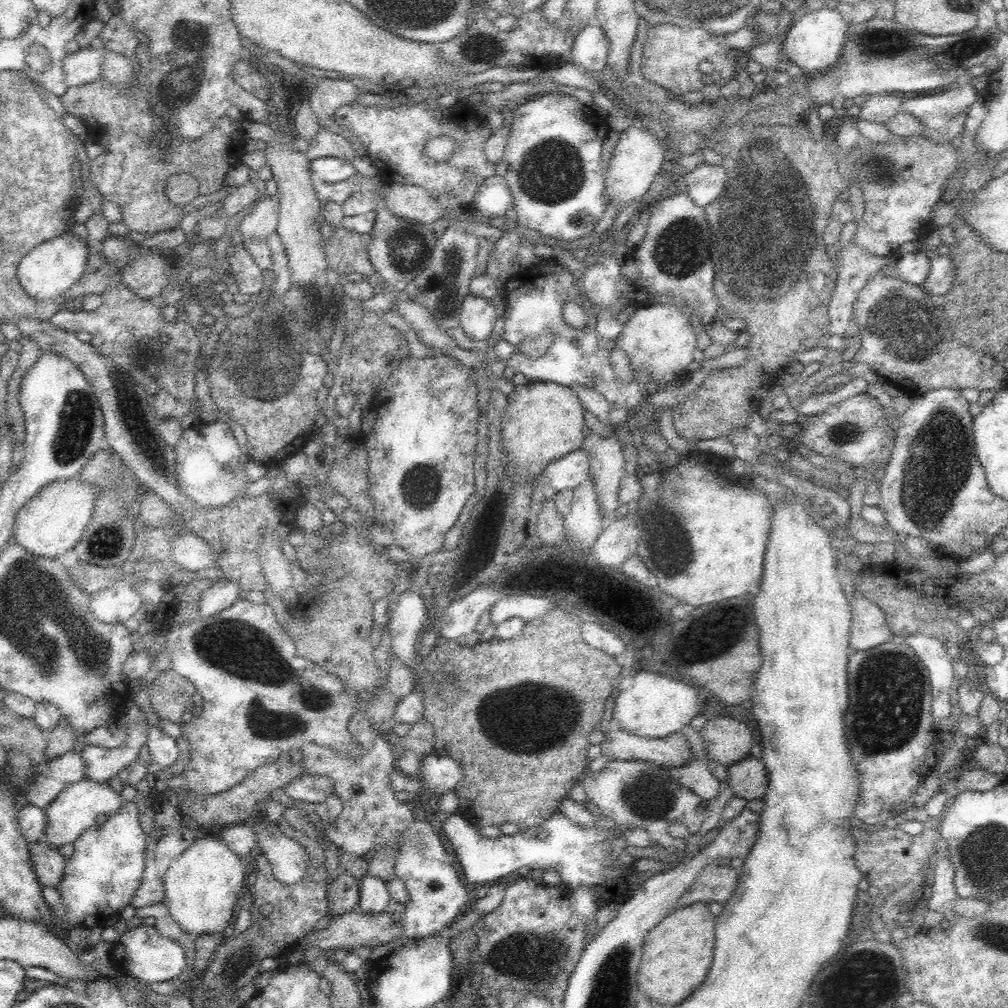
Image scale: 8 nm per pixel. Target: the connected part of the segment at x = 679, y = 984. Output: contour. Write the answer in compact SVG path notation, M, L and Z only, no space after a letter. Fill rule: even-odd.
M696 903L674 909L646 936L646 952L641 958L638 986L656 1004L684 1002L706 978L714 954L714 920L710 904Z

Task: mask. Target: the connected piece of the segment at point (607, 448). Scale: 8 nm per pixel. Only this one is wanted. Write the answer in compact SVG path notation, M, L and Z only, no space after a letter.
M585 428L585 439L581 448L589 454L589 474L594 481L600 509L604 512L602 516L612 514L614 508L620 506L618 490L626 475L622 445L613 433L609 438L604 438L600 433L593 434Z

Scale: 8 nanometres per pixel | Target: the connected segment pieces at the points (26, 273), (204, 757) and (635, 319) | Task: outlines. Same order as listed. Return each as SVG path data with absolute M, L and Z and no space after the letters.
M72 230L64 231L60 236L51 238L30 250L19 262L17 279L28 296L41 302L62 300L66 290L77 281L81 281L88 260L87 243Z
M241 596L234 604L221 610L218 614L202 617L197 616L186 623L180 623L176 628L171 628L170 626L170 628L164 632L164 635L166 635L165 648L170 651L170 668L189 681L192 681L192 683L195 684L195 690L200 692L203 698L200 716L193 718L186 724L181 724L180 734L187 736L190 743L190 762L188 762L188 766L186 766L186 769L181 774L174 775L168 780L168 787L172 788L172 791L178 792L181 788L186 787L200 795L200 798L212 797L220 792L236 787L240 782L243 782L252 771L260 769L260 766L277 762L279 757L286 753L289 754L293 749L301 749L305 742L328 748L336 754L342 754L343 756L354 756L358 758L358 756L362 754L360 744L357 743L357 740L349 731L349 722L351 716L356 711L356 700L358 700L359 696L356 695L352 689L346 691L342 679L334 674L328 673L328 670L324 669L324 667L314 664L314 662L302 658L296 653L296 647L294 646L292 637L285 629L280 627L272 607L267 603L267 599Z
M656 300L648 307L637 307L636 313L623 324L623 330L615 347L628 355L634 371L649 373L656 384L675 382L676 376L684 374L694 358L697 338L680 305L668 300Z

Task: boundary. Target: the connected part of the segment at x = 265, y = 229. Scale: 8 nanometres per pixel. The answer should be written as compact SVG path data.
M263 195L249 215L244 216L238 225L243 239L254 238L266 240L277 229L278 222L278 198Z

